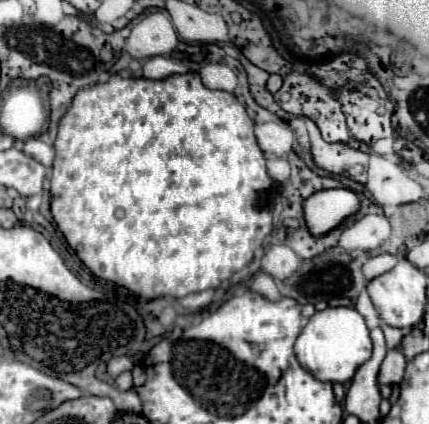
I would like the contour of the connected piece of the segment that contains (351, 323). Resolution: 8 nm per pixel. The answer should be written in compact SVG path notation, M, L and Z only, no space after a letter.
M327 307L317 311L295 341L295 355L303 369L307 369L319 381L347 383L357 369L371 357L369 329L353 307Z

